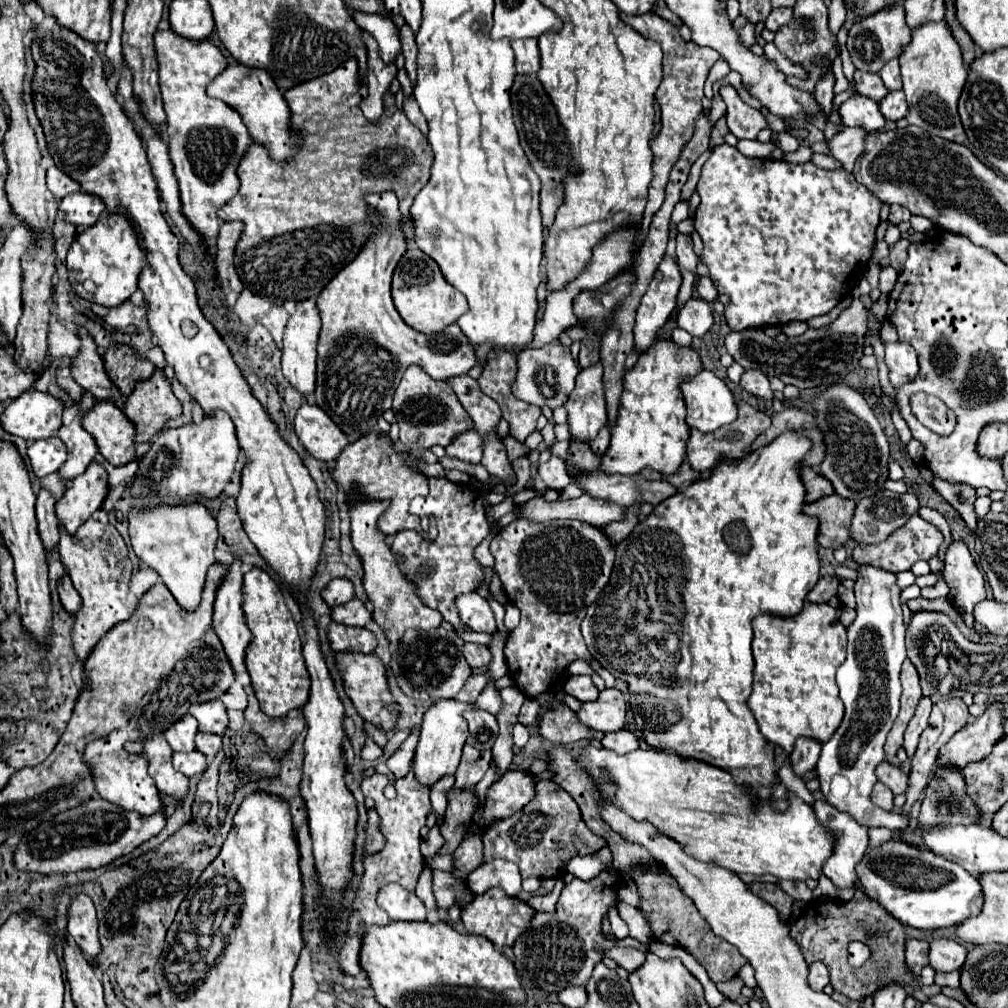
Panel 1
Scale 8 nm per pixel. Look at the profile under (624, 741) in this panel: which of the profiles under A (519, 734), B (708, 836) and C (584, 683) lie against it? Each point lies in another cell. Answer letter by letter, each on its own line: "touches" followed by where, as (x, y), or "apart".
A: apart
B: touches (619, 753)
C: apart

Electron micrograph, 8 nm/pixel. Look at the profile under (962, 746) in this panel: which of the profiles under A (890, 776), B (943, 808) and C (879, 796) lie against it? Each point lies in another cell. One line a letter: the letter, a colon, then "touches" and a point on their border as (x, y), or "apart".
A: apart
B: touches (949, 766)
C: apart

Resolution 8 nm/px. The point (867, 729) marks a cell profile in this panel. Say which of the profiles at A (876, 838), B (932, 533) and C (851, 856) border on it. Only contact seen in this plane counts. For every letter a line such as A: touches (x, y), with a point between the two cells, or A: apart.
A: touches (883, 826)
B: touches (877, 566)
C: touches (846, 813)

